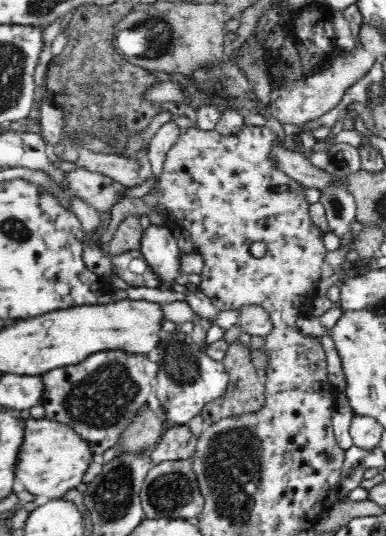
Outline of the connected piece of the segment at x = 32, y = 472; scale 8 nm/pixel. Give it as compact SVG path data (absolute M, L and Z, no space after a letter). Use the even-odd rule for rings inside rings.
M46 417L32 418L26 421L26 443L23 443L19 459L17 480L21 481L25 490L40 500L59 499L69 489L81 485L94 456L91 441L83 438L70 424Z

